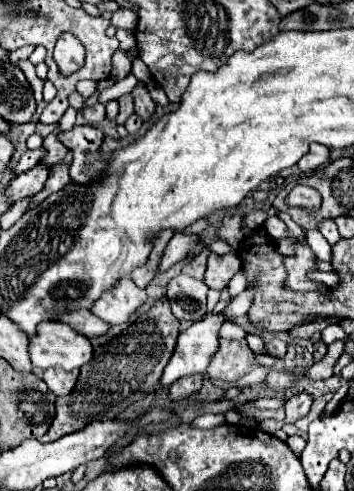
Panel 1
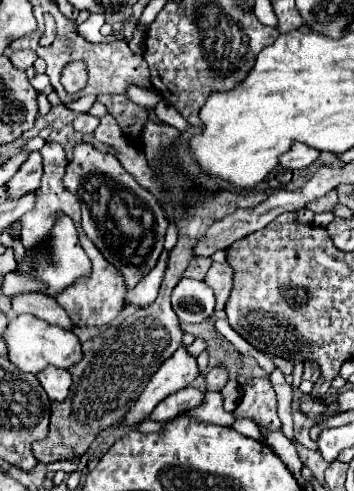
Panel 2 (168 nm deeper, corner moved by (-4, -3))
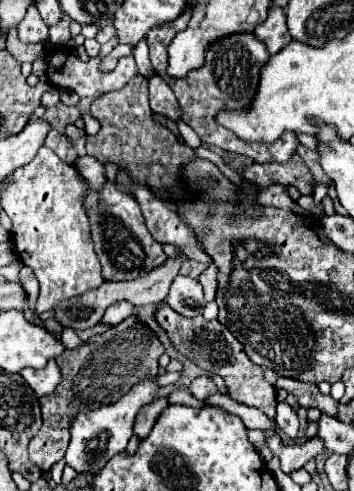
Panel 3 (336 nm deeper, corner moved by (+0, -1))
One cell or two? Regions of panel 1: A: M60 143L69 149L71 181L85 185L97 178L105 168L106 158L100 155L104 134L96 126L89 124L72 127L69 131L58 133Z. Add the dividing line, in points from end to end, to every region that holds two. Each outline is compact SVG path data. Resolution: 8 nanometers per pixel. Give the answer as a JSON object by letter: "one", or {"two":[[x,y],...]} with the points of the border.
{"A":"one"}

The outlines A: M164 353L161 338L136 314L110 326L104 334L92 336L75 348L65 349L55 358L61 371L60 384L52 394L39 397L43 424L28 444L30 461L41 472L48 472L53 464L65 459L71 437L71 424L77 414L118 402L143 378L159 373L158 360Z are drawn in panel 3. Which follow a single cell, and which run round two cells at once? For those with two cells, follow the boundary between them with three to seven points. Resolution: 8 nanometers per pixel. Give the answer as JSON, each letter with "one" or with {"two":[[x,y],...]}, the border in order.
{"A":"one"}

